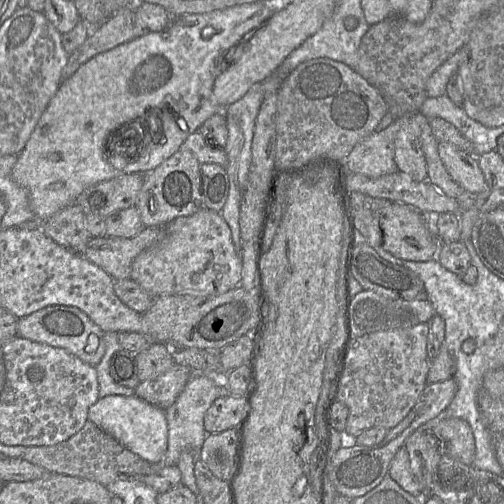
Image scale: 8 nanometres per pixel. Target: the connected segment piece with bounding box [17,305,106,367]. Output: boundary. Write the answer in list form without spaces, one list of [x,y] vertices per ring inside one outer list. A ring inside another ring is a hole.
[[[64,305],[48,306],[20,318],[17,326],[18,337],[65,349],[94,367],[101,361],[106,350],[104,334],[84,312]]]

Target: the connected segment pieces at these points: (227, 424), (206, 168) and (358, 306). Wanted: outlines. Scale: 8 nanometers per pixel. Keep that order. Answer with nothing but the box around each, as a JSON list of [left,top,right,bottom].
[[204,395,247,434],[200,163,229,212],[349,290,435,338]]

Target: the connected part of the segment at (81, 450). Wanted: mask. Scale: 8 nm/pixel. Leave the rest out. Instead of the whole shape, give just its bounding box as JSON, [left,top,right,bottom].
[21,419,182,494]

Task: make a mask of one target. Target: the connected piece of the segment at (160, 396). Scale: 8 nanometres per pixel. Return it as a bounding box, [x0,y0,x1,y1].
[135,361,190,411]

